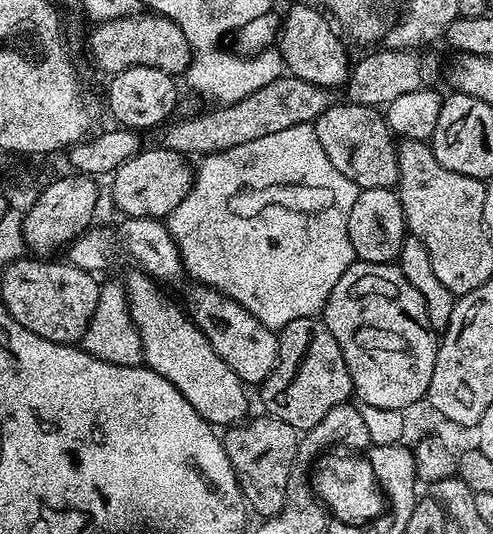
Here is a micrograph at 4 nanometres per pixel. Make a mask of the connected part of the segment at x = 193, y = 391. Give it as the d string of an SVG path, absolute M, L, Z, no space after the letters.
M135 272L130 274L128 278L123 278L122 284L124 294L128 299L128 314L131 315L132 322L136 324L136 331L142 343L143 364L147 368L153 369L158 375L162 375L162 379L170 379L170 383L174 383L174 387L178 387L178 391L182 391L182 395L186 395L186 403L190 403L190 407L194 407L194 411L198 411L198 415L202 415L202 419L206 419L209 425L213 427L239 425L249 416L249 390L244 382L238 379L238 375L234 375L234 371L230 371L230 367L226 367L226 363L222 363L218 351L214 351L214 347L210 347L206 335L202 335L202 331L196 328L196 324L193 323L187 312L181 306L179 309L160 290L163 288L147 273Z

